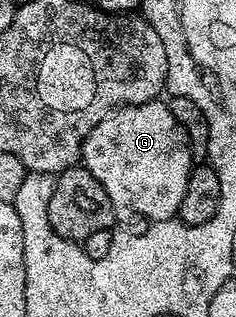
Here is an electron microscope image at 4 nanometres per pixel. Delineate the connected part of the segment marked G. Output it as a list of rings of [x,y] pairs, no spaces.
[[[162,101],[141,103],[135,107],[120,107],[113,111],[108,118],[100,121],[100,125],[96,125],[82,142],[80,163],[90,170],[92,177],[96,177],[100,185],[104,185],[104,193],[108,193],[108,201],[112,201],[114,218],[119,224],[138,223],[143,219],[143,224],[149,225],[175,218],[180,201],[184,201],[184,189],[188,189],[192,170],[186,131]]]

